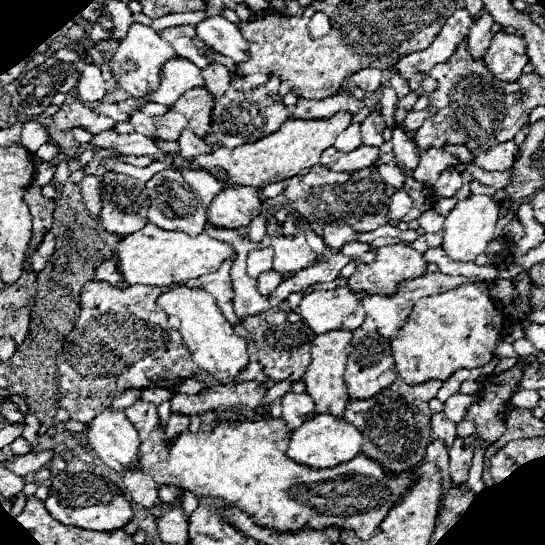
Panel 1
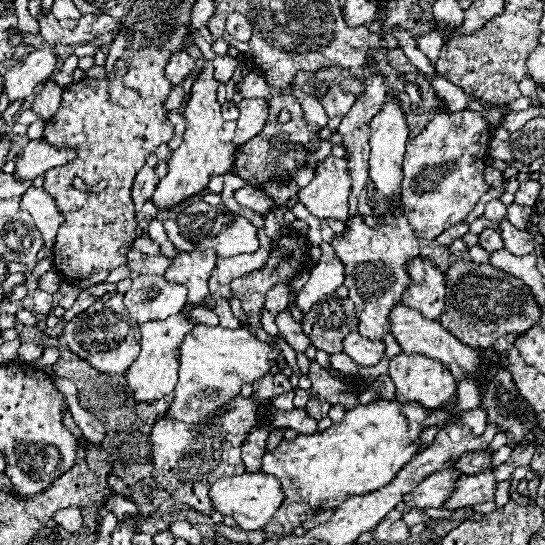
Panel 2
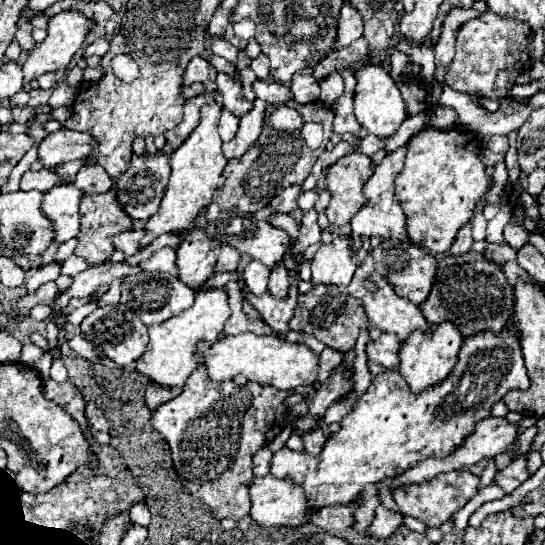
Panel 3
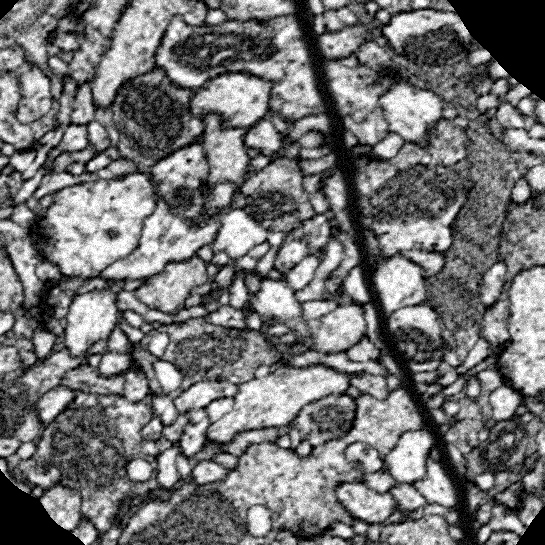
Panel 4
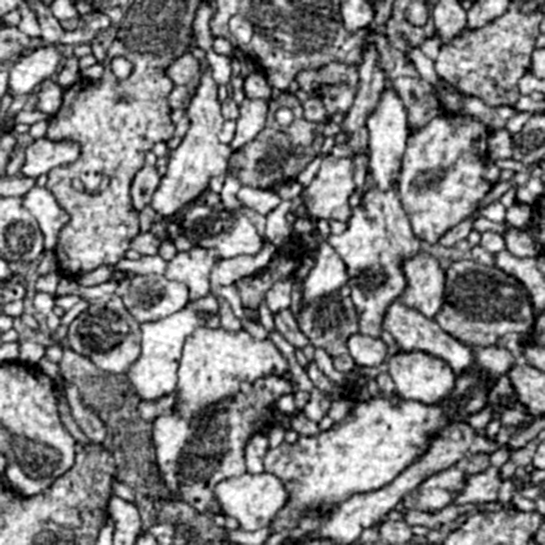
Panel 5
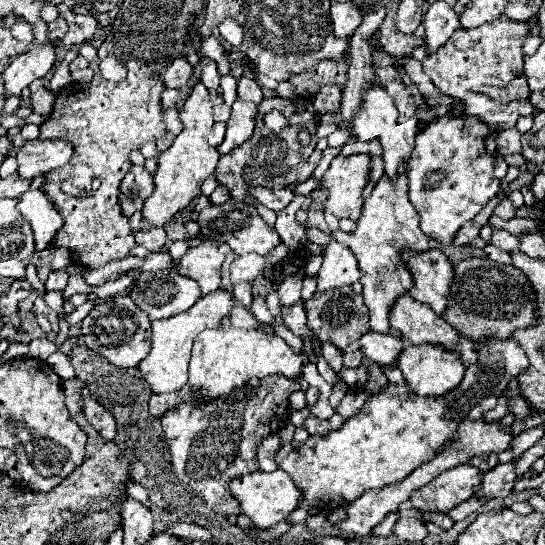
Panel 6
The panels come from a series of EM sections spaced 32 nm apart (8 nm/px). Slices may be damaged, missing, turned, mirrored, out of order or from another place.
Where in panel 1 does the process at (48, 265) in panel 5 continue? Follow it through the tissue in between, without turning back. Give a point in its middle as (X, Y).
(152, 110)

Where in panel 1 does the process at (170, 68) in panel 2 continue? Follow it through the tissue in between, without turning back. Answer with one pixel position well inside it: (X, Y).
(370, 80)

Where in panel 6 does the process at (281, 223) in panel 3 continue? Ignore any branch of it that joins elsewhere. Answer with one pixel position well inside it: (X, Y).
(389, 225)

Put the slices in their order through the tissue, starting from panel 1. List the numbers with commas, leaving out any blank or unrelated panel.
1, 3, 4, 6, 5, 2

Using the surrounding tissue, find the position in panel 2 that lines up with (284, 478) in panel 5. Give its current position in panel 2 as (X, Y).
(284, 478)

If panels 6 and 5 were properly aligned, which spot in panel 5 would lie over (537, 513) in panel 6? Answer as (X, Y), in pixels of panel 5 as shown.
(527, 516)

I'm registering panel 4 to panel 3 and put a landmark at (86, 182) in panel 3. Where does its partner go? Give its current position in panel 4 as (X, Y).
(368, 460)

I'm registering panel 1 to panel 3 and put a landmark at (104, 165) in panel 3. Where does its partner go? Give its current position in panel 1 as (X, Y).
(233, 76)

